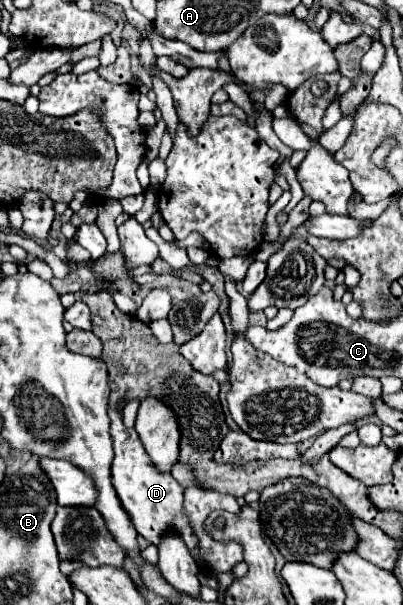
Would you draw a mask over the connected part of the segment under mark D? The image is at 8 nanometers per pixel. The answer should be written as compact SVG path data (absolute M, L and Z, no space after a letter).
M109 409L109 419L111 419L111 437L113 437L113 465L111 465L111 479L113 487L117 491L117 497L121 499L121 505L129 513L135 529L139 535L143 535L149 543L157 545L159 537L165 531L179 531L183 541L187 543L189 551L195 555L197 549L197 537L193 535L189 521L183 513L183 487L177 485L177 481L169 473L157 471L157 467L151 463L149 455L145 453L139 435L135 429L127 429L123 425L123 415L121 409Z

